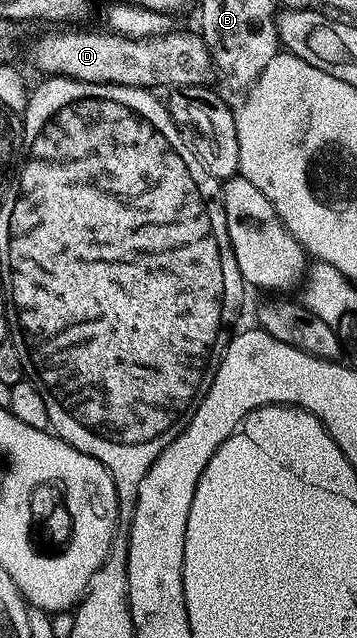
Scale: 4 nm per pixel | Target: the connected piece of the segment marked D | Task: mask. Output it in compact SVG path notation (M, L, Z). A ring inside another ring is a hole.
M55 28L52 34L43 34L35 42L35 66L40 70L40 75L54 76L57 78L72 78L78 82L100 82L101 84L113 84L114 86L141 86L144 88L159 88L155 86L167 86L166 88L182 88L185 86L198 86L208 81L207 77L213 74L213 59L206 42L198 33L195 34L175 34L168 32L157 34L154 38L126 38L124 34L106 32L102 34L99 30L71 30L75 28Z

